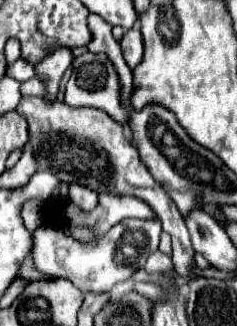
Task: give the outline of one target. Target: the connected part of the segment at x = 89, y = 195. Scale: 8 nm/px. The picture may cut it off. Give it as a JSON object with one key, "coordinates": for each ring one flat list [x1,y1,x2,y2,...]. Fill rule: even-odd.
{"coordinates":[[70,185,70,197,78,207,86,207,86,209,94,209,96,207,96,193,88,187,82,185]]}

